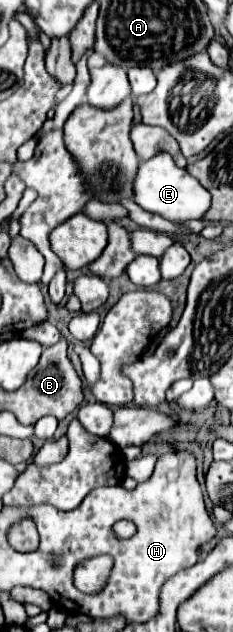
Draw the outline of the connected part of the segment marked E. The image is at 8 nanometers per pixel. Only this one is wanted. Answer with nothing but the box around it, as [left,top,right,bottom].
[132,153,210,221]

